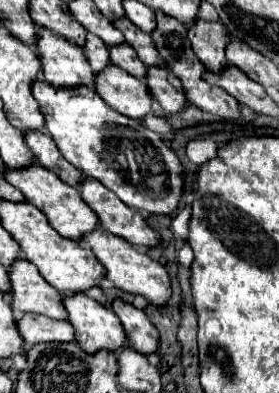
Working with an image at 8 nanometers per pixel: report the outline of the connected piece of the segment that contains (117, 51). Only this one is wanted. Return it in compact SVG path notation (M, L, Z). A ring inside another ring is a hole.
M127 43L117 45L117 47L109 47L109 53L111 53L111 61L117 67L123 67L129 75L141 77L141 79L147 77L147 67L137 57L137 51L133 47L129 47Z

